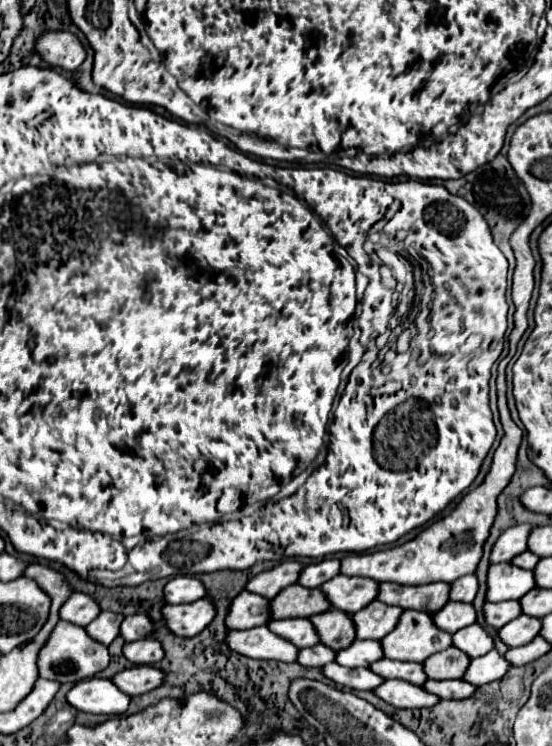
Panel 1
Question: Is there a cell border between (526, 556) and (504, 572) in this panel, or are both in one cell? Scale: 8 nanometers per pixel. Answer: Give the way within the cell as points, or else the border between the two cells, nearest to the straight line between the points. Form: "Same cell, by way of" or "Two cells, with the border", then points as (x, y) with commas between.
Two cells, with the border (511, 562), (513, 563), (513, 565), (521, 567), (521, 569), (527, 571), (533, 570)

